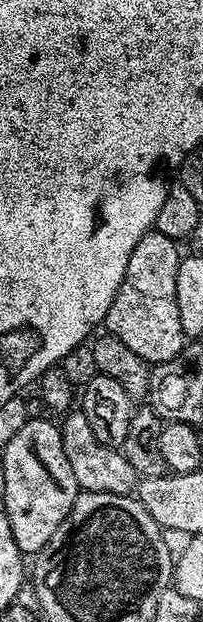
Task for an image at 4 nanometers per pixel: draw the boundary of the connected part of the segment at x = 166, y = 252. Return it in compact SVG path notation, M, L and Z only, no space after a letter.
M150 231L135 243L131 259L127 259L127 271L123 283L114 295L103 325L108 336L123 339L135 355L150 363L173 361L187 344L183 323L179 323L179 303L175 299L175 279L179 275L179 263L183 256L177 250L178 242L167 235Z

